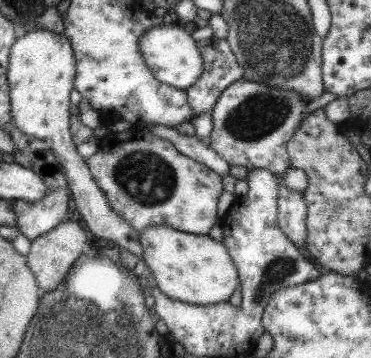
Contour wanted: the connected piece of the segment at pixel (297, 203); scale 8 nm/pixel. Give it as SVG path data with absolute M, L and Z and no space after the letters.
M275 175L278 179L278 198L276 224L278 228L297 247L304 245L306 236L306 209L301 192L289 191L283 182L283 175Z

